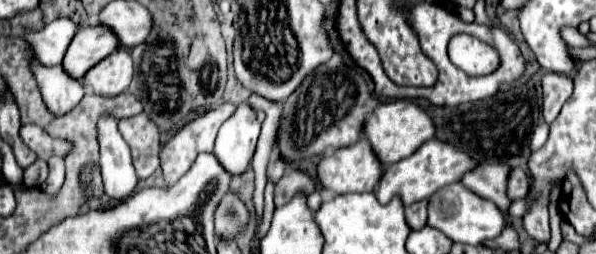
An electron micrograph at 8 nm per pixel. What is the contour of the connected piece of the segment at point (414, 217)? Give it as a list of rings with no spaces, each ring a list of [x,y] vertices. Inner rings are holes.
[[[421,201],[421,203],[413,203],[409,207],[405,207],[405,215],[407,215],[407,225],[417,231],[417,229],[423,229],[427,225],[427,201]]]

